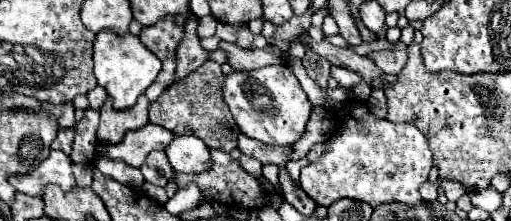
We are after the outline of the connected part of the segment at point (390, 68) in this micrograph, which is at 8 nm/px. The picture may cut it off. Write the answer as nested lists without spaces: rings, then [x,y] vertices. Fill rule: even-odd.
[[[398,42],[396,48],[394,48],[394,52],[372,52],[370,58],[374,60],[374,64],[382,72],[386,72],[386,74],[398,74],[404,68],[408,56],[406,56],[406,46],[402,42]]]

